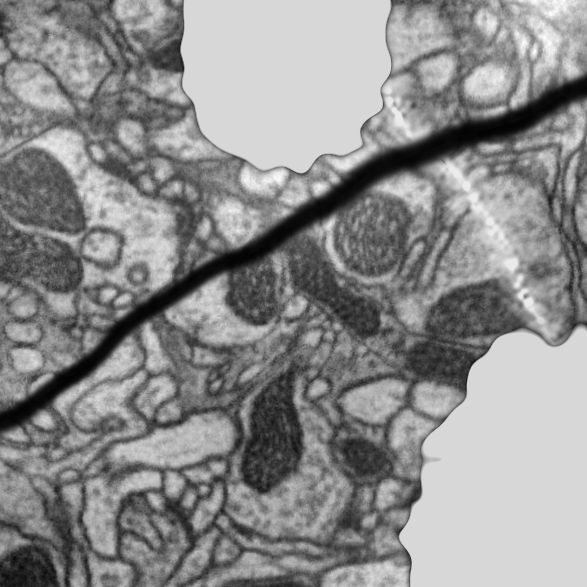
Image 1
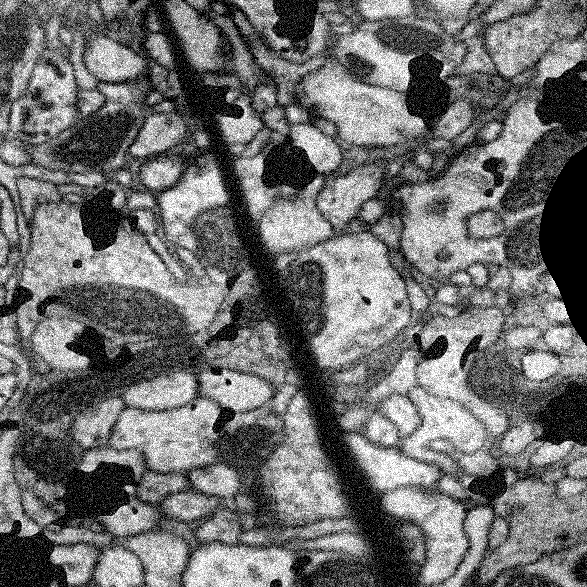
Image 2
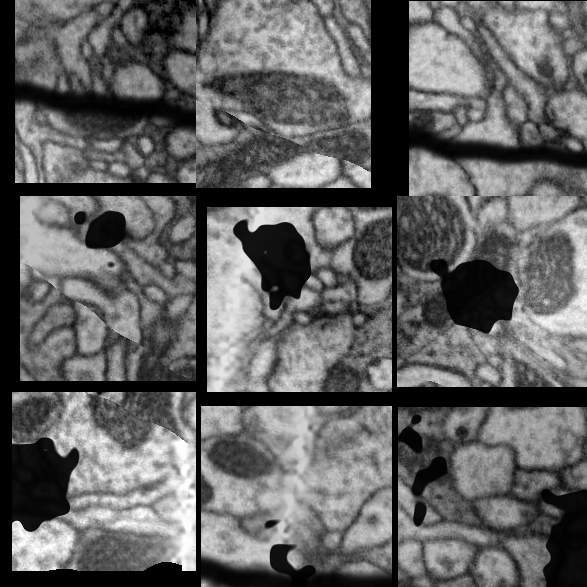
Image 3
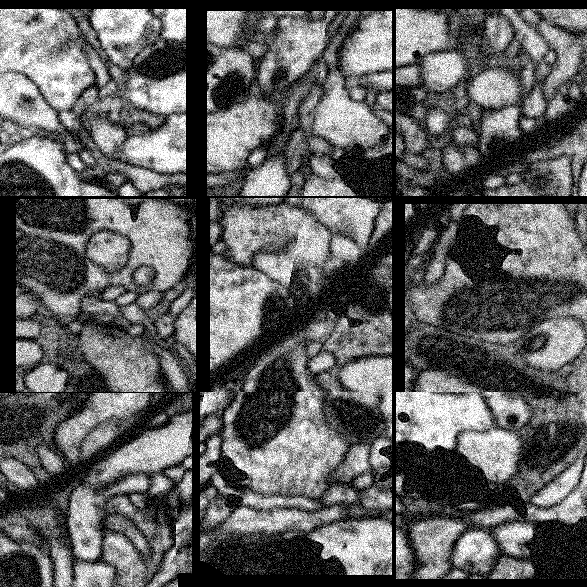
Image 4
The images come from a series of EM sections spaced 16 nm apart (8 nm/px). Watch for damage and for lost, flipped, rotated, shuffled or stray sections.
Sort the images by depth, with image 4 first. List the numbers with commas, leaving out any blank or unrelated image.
4, 3, 1, 2

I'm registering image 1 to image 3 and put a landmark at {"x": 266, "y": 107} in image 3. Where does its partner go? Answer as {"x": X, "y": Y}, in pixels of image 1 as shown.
{"x": 513, "y": 315}

